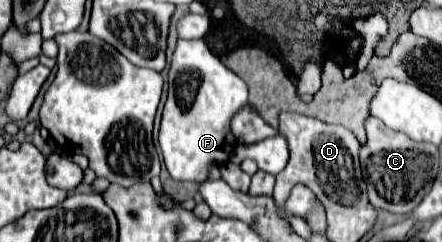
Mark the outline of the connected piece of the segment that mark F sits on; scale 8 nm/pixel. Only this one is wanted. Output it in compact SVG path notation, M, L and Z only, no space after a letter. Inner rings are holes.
M178 40L168 70L168 100L162 112L160 124L160 148L166 168L174 180L204 182L208 178L210 164L222 164L230 158L236 138L230 132L230 118L248 102L246 82L228 70L206 46L204 40Z

